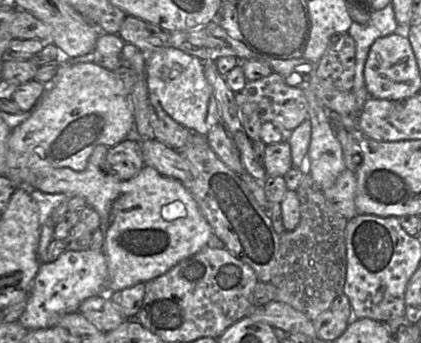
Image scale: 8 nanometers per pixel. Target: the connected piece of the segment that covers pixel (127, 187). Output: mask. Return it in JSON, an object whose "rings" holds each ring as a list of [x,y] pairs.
{"rings":[[[98,145],[83,171],[55,168],[32,188],[44,193],[81,196],[100,216],[105,236],[102,251],[108,268],[107,293],[114,293],[138,283],[147,283],[169,271],[183,259],[208,244],[212,229],[202,215],[191,192],[177,179],[144,165],[132,179],[121,181],[111,173],[107,161],[110,147]]]}

